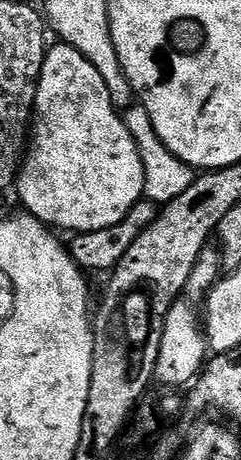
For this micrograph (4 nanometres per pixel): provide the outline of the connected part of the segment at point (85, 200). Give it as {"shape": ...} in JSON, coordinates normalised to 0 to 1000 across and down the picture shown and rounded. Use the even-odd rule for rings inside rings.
{"shape":[[[257,93],[228,96],[216,107],[207,100],[178,120],[178,143],[170,146],[154,198],[145,200],[137,261],[120,272],[120,304],[104,315],[104,339],[71,367],[79,428],[95,435],[91,452],[216,500],[295,498],[290,504],[299,509],[419,502],[436,493],[469,493],[469,485],[494,485],[548,448],[568,443],[593,428],[593,357],[585,354],[560,304],[527,283],[527,272],[510,265],[498,239],[481,237],[477,226],[452,215],[452,189],[436,189],[436,178],[419,174],[419,161],[407,159],[402,146],[386,146],[386,137],[369,137],[369,128],[353,128],[353,120],[336,120],[336,111]]]}

